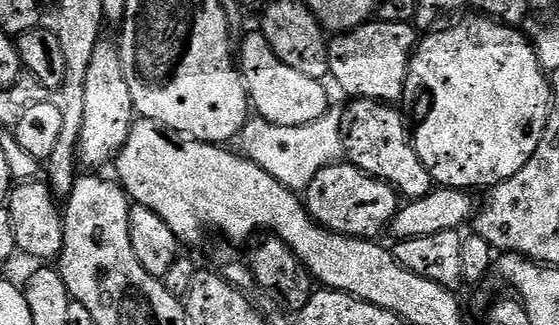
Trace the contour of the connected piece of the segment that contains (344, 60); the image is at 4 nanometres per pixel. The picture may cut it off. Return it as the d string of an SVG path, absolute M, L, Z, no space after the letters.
M371 19L351 32L335 35L330 40L330 76L347 92L347 97L393 105L398 102L394 100L400 99L406 92L410 60L419 39L413 23Z

